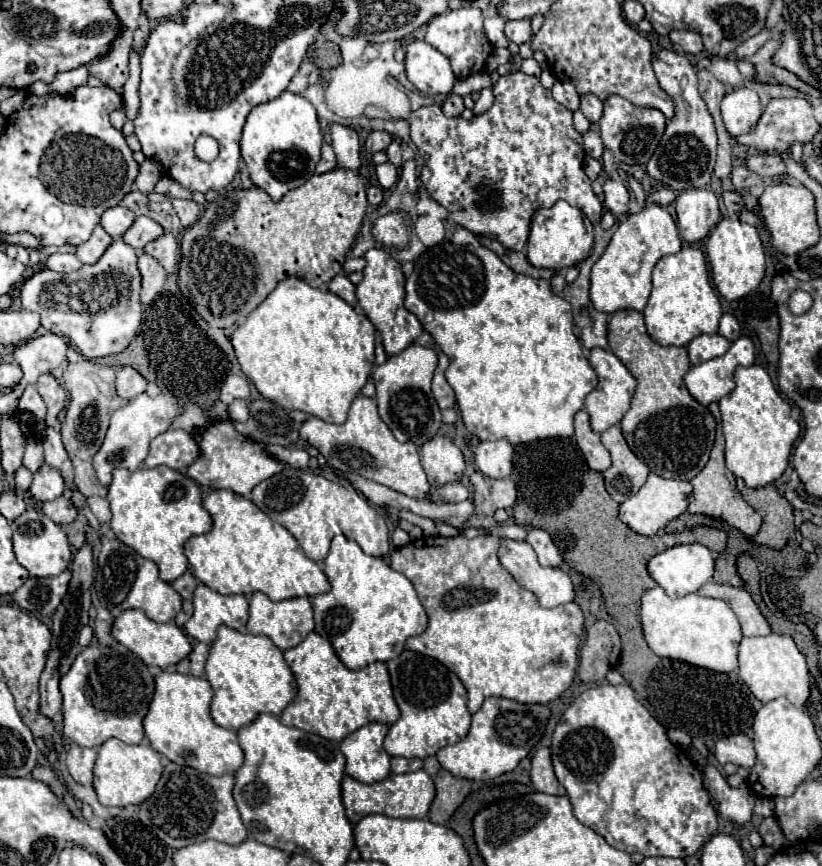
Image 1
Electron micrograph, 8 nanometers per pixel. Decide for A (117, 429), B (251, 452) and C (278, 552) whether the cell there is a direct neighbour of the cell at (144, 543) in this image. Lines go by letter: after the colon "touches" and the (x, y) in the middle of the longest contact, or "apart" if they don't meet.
A: touches (124, 468)
B: touches (192, 479)
C: touches (199, 534)

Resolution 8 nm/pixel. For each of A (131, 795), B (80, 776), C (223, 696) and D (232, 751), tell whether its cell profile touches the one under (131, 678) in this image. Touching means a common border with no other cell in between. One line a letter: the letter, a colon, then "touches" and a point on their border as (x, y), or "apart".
A: touches (120, 740)
B: touches (82, 746)
C: apart
D: touches (148, 707)

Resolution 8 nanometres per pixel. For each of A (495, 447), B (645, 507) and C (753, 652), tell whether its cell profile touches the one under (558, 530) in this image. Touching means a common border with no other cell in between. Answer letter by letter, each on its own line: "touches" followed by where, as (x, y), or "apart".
A: touches (512, 461)
B: touches (632, 528)
C: touches (743, 683)

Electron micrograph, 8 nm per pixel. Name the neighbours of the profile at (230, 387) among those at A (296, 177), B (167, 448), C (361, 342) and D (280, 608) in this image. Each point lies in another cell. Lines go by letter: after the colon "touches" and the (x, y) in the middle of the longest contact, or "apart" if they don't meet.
A: apart
B: apart
C: touches (245, 375)
D: apart

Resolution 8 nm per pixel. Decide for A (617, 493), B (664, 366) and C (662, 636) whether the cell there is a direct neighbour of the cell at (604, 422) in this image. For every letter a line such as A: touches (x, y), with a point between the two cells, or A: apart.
A: touches (609, 428)
B: touches (630, 374)
C: apart

